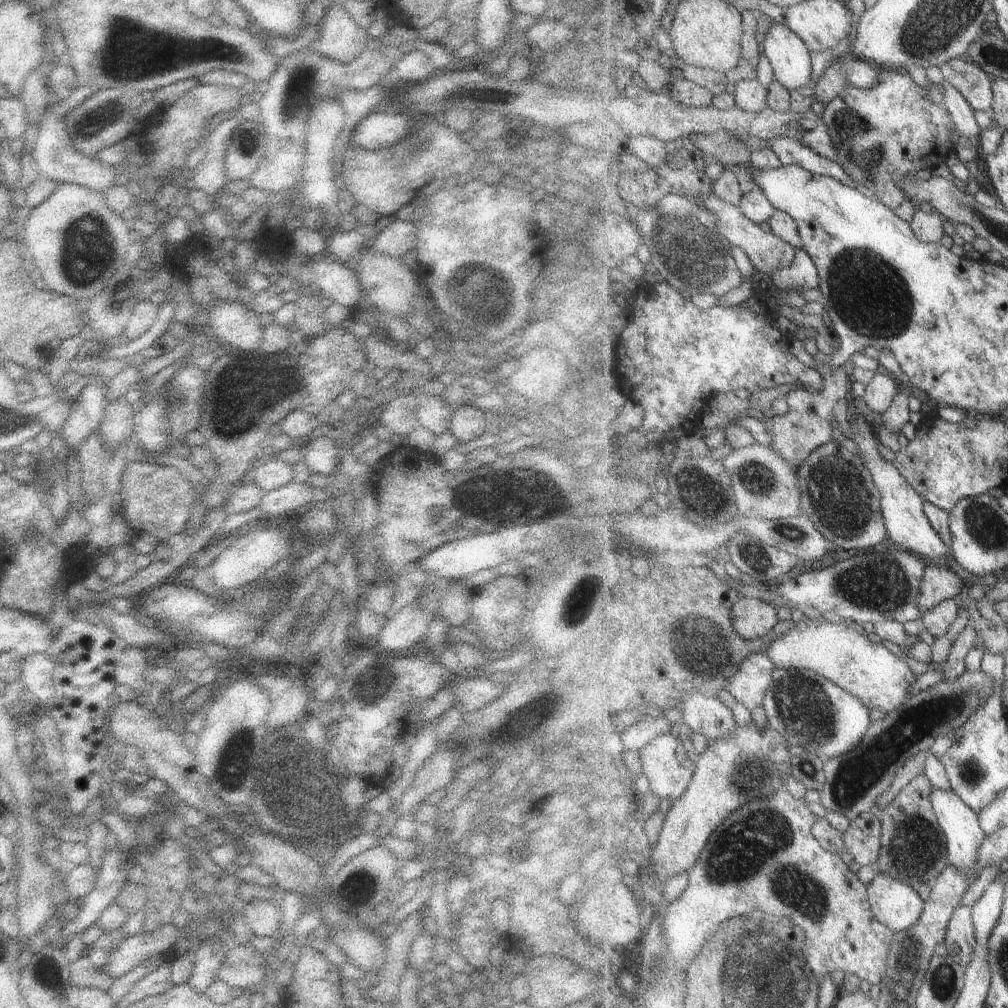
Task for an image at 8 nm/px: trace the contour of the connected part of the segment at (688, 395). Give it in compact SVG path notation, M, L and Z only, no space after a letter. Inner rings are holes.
M656 282L655 290L652 300L647 300L644 306L633 308L632 324L622 335L622 344L618 352L620 358L618 372L624 376L623 388L624 390L632 388L632 392L627 390L627 394L630 400L634 399L640 403L644 410L644 418L639 427L635 429L629 427L625 434L615 433L611 443L617 450L617 463L623 463L629 456L638 455L650 445L674 443L686 435L695 434L700 426L708 422L717 393L736 392L740 388L747 388L755 393L782 384L803 385L803 388L815 393L823 391L825 387L823 374L818 369L807 366L792 354L790 348L792 338L786 336L778 327L774 328L772 324L768 324L765 314L751 311L745 302L733 307L717 304L702 309L692 300L686 300L676 287L666 282L661 284Z

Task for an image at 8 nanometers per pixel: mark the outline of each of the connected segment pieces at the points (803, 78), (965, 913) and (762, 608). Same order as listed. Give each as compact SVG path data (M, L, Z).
M774 20L773 25L764 25L766 36L762 41L763 52L771 62L775 80L784 83L791 91L811 85L814 76L812 65L812 52L807 42L790 27Z
M960 905L949 926L946 947L964 968L973 959L977 948L977 934L973 919L973 908Z
M754 597L740 599L733 612L735 627L746 639L770 635L780 621L778 608L774 604Z

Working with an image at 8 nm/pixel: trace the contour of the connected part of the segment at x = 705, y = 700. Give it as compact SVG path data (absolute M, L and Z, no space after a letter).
M694 690L681 700L682 725L685 729L700 733L709 740L734 733L738 722L732 709L717 697Z

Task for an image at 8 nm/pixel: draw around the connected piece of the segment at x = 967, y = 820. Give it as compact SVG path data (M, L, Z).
M933 786L934 791L931 792L931 799L947 836L950 865L954 865L961 873L964 873L972 886L980 875L977 872L979 869L979 852L982 850L988 834L980 822L979 812L968 806L954 789L941 789Z

